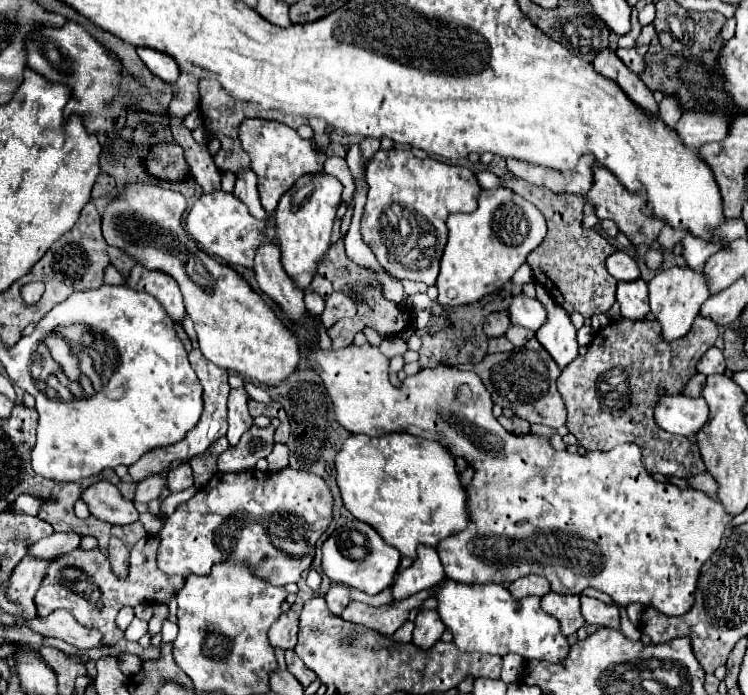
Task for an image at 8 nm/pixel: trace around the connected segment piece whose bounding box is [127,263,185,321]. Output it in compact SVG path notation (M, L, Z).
M137 263L127 277L127 285L135 291L145 291L153 295L173 321L183 321L183 313L185 313L183 297L177 281L171 275L163 271L149 271L141 263Z

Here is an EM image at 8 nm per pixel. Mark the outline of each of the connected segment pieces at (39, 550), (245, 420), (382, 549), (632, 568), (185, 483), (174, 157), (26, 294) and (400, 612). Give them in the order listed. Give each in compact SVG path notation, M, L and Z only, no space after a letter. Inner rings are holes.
M53 533L51 537L45 537L29 547L29 553L43 559L55 559L59 555L71 553L79 547L79 535L77 533Z
M231 389L231 395L229 395L229 431L227 431L229 445L237 445L241 435L253 425L253 417L249 415L247 401L249 401L249 395L245 389Z
M369 525L369 545L367 545L367 555L365 555L365 559L349 559L349 557L345 557L343 553L339 553L337 541L335 541L335 537L331 535L331 537L323 543L323 563L321 563L321 567L323 567L323 573L325 573L331 581L335 581L335 583L347 583L347 585L351 585L351 587L355 587L355 589L361 589L361 591L365 591L365 593L375 595L375 593L383 591L385 587L389 587L389 585L393 583L393 575L395 575L395 571L397 571L397 567L399 567L399 561L401 561L401 553L399 553L395 547L387 545L387 543L381 539L381 535Z
M369 343L361 347L351 345L343 351L323 351L317 347L307 357L321 375L333 399L335 415L347 431L365 433L369 437L411 433L439 439L445 447L451 447L455 457L465 457L471 467L475 467L473 483L467 487L471 523L465 531L447 537L437 547L449 579L459 583L513 583L519 577L535 573L547 577L555 593L579 595L585 587L595 587L611 595L615 605L643 603L665 615L683 615L693 607L701 567L719 549L731 517L725 513L721 501L703 491L681 489L667 481L661 483L653 479L643 465L641 447L635 443L623 443L611 451L589 451L585 455L569 451L559 453L543 435L513 435L503 429L493 415L491 393L473 371L443 365L423 369L407 377L401 387L393 387L389 381L387 357L379 347ZM461 383L473 389L473 399L467 407L459 407L451 401ZM483 535L505 537L509 541L483 539ZM571 561L581 561L581 569L567 567ZM467 577L491 577L491 581L467 581Z
M181 463L179 467L171 469L169 475L169 491L171 493L177 493L177 491L183 491L183 489L189 489L195 485L195 479L193 479L193 469L189 463Z
M155 145L147 155L147 169L159 179L179 181L191 175L179 145Z
M31 281L31 283L23 285L23 287L21 287L23 303L25 303L25 305L35 305L35 303L41 299L43 291L45 291L45 285L43 285L41 281Z
M443 580L436 586L420 591L412 597L405 600L392 600L387 605L379 605L379 607L371 607L359 601L351 601L345 611L341 613L343 619L353 621L353 623L363 623L365 627L371 627L383 635L393 635L407 619L409 619L410 611L418 608L434 590L443 586Z

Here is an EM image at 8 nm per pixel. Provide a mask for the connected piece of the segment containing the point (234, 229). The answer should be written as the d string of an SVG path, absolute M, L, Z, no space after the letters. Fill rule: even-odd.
M213 191L203 193L191 207L187 219L185 219L187 233L193 241L197 241L205 253L219 257L233 265L245 265L253 267L253 253L255 247L261 243L259 235L263 233L263 223L249 215L245 203L241 203L233 193L227 191Z

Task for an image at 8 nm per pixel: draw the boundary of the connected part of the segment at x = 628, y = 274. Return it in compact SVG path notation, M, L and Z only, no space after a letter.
M613 251L607 257L607 271L617 279L617 281L633 281L639 277L639 267L633 257L629 257L625 251Z

